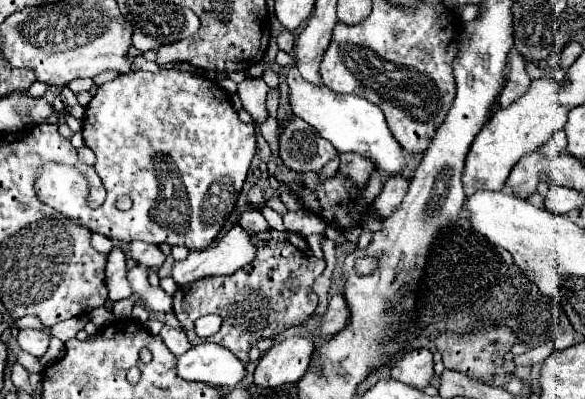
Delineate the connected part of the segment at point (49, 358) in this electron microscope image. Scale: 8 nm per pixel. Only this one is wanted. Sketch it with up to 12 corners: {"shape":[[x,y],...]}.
{"shape":[[51,336],[49,350],[39,358],[41,368],[63,354],[63,342]]}

